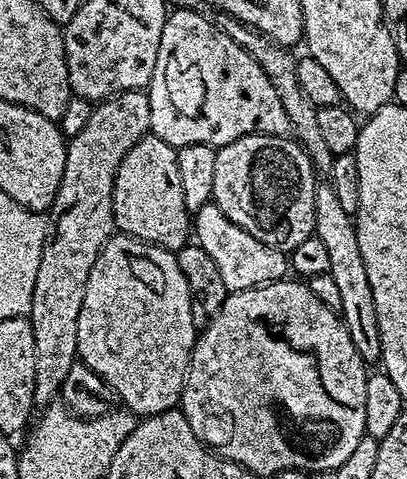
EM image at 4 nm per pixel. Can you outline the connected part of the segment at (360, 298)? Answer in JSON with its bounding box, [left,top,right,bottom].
[315,186,382,366]

